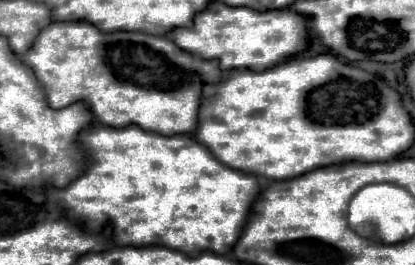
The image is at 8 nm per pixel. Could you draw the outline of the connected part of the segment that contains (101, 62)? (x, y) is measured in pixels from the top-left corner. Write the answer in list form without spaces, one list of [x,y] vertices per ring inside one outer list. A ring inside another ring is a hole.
[[[51,22],[21,58],[39,74],[51,106],[87,102],[95,110],[95,122],[103,126],[123,128],[135,124],[157,134],[195,132],[201,88],[223,78],[215,60],[203,60],[183,50],[179,54],[173,40],[165,36],[143,32],[103,34],[89,22]],[[135,52],[145,52],[145,58],[135,58]]]

